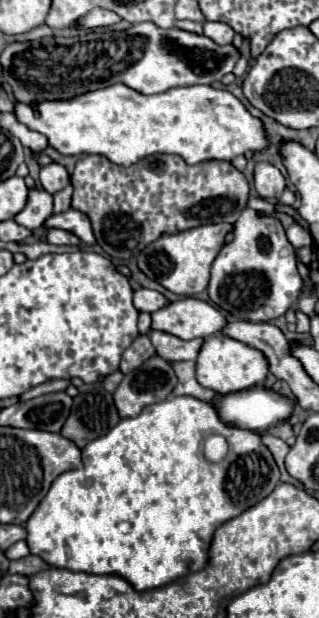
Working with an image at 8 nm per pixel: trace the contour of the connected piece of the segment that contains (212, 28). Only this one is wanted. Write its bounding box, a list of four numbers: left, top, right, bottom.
[204,23,234,45]

